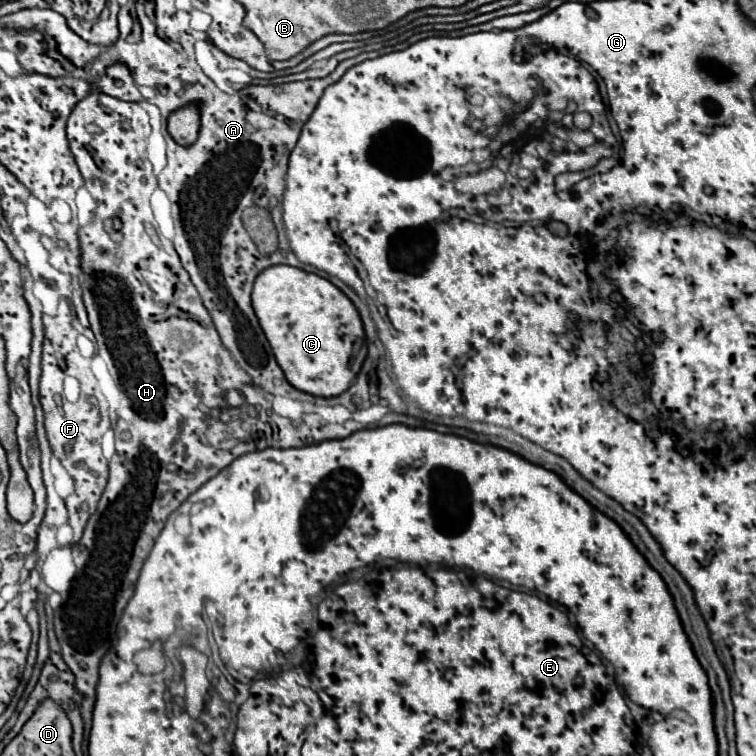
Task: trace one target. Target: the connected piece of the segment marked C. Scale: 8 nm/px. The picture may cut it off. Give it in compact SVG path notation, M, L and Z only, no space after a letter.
M273 265L259 273L253 287L253 309L287 381L315 397L341 395L353 383L365 331L351 299L325 277L291 265Z

